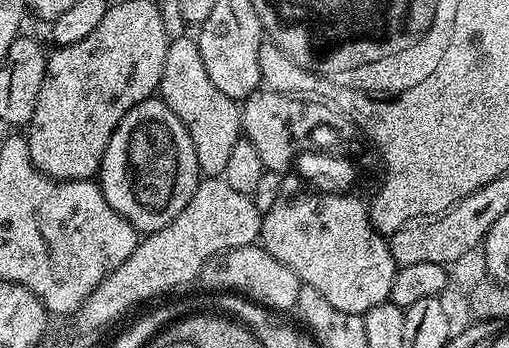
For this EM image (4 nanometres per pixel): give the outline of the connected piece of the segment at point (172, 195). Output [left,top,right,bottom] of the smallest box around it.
[98,95,202,235]

